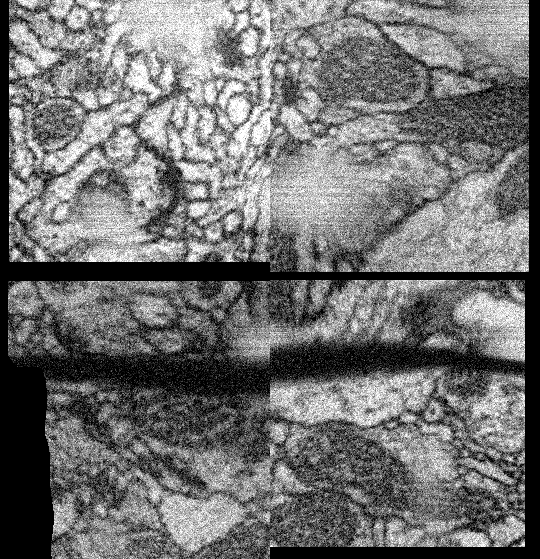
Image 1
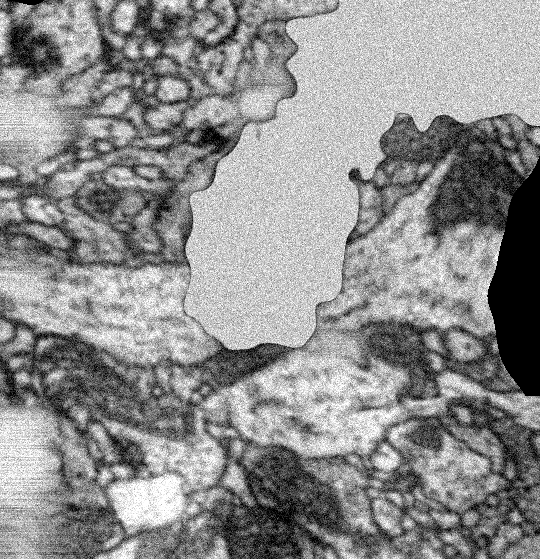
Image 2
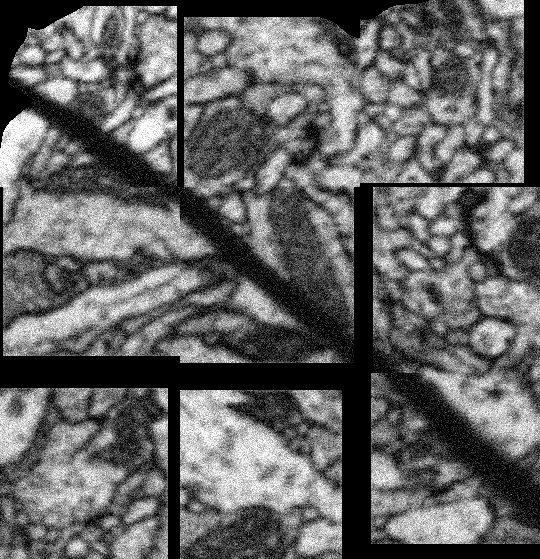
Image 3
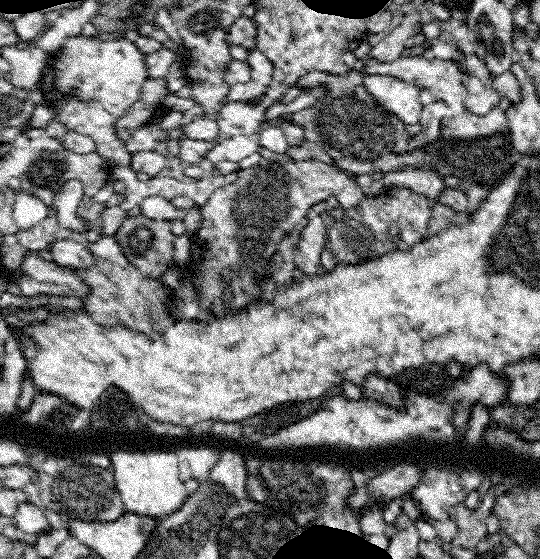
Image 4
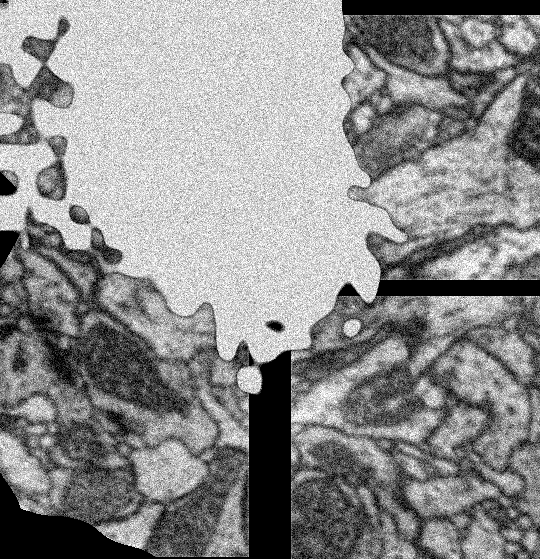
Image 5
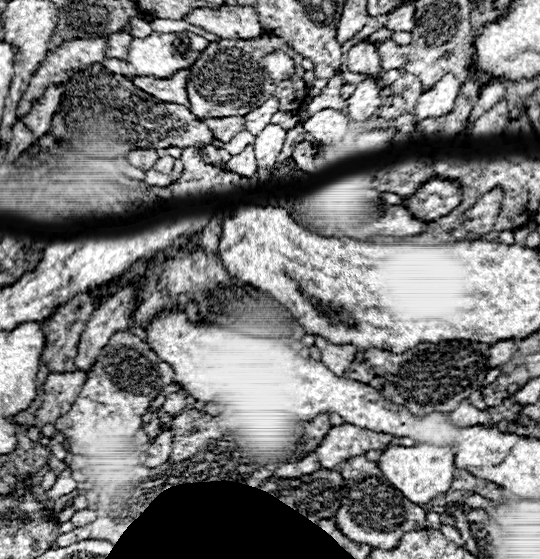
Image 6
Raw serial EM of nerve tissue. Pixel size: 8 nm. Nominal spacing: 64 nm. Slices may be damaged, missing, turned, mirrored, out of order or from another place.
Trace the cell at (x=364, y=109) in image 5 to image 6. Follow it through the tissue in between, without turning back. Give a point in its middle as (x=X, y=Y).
(x=246, y=164)

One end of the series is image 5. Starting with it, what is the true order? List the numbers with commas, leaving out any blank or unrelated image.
5, 4, 2, 1, 3, 6

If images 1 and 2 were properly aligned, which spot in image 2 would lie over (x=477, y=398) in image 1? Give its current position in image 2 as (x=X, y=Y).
(x=430, y=453)

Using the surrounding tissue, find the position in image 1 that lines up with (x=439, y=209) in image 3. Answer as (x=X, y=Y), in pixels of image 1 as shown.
(x=198, y=173)

